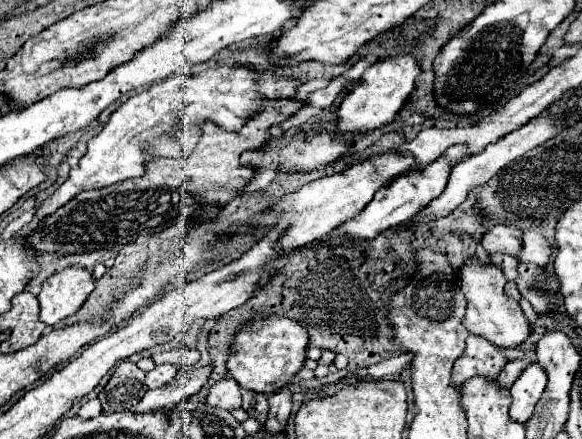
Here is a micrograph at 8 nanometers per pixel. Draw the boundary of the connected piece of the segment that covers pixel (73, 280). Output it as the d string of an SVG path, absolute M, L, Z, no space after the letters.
M69 265L67 269L53 273L45 279L39 293L39 319L47 325L55 325L57 321L73 315L93 289L95 279L87 267Z

